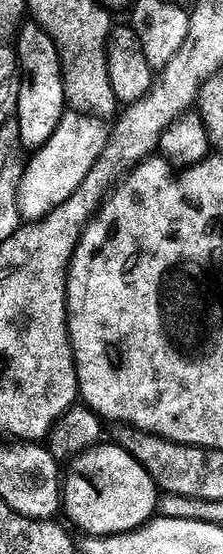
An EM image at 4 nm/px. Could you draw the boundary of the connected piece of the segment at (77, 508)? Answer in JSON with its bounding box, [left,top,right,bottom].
[67,445,159,536]

